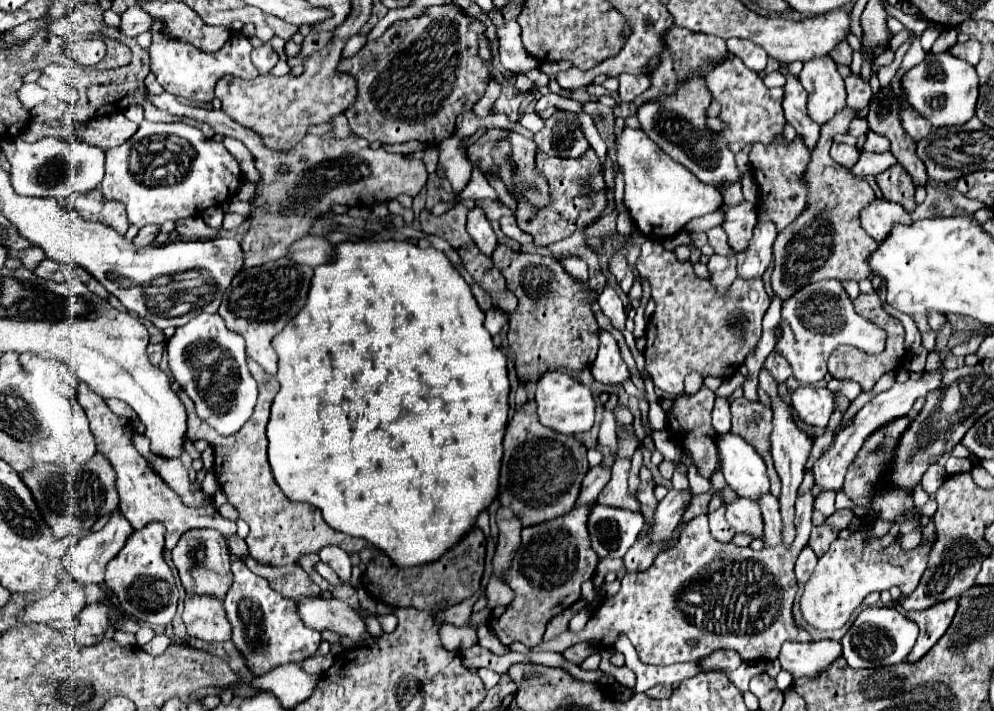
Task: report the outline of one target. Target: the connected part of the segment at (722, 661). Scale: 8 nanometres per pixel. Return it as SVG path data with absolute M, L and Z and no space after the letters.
M714 650L710 656L698 660L702 670L736 670L742 664L742 658L734 650Z

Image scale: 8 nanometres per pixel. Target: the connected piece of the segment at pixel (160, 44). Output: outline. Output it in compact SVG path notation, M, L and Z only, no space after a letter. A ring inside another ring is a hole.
M152 18L152 26L150 26L150 34L152 34L152 44L148 48L150 54L150 70L154 72L156 80L162 84L162 88L174 96L188 96L192 100L200 100L200 102L208 102L208 96L214 96L214 84L230 74L230 76L238 76L238 78L256 78L258 70L254 68L254 64L250 62L250 52L252 52L252 44L250 40L236 32L232 34L232 38L226 42L226 46L214 54L206 54L202 50L198 50L196 46L190 46L188 42L170 38L166 34L166 24L158 22L158 18Z

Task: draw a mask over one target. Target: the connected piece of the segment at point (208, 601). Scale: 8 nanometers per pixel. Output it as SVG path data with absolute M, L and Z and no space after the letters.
M186 596L182 620L190 636L208 642L228 642L232 626L226 618L222 600L210 596Z

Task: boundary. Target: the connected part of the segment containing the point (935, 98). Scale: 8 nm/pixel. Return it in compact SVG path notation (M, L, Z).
M928 52L924 62L908 70L902 78L908 102L926 118L934 128L966 124L974 116L978 100L978 74L976 68L952 54Z

